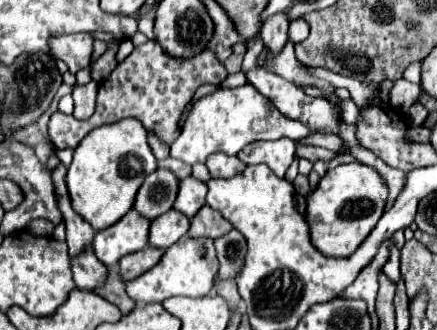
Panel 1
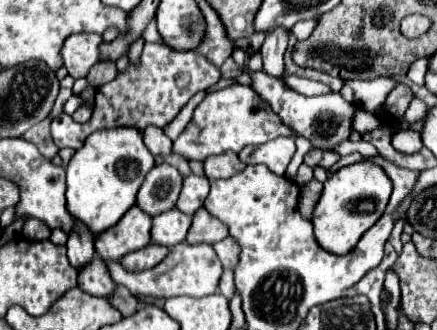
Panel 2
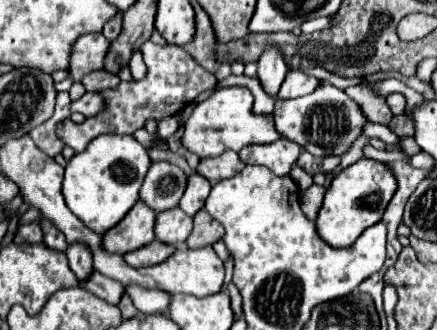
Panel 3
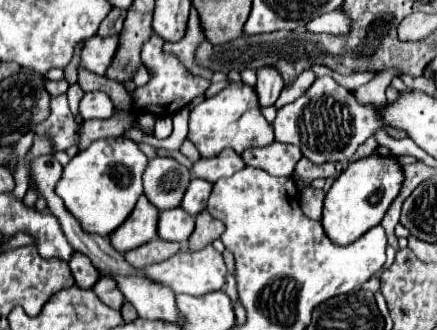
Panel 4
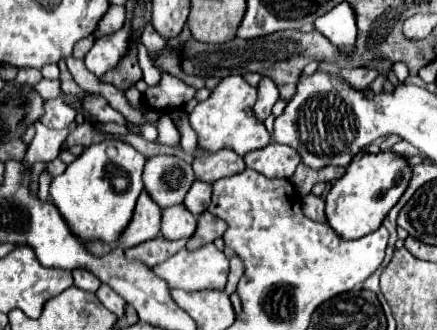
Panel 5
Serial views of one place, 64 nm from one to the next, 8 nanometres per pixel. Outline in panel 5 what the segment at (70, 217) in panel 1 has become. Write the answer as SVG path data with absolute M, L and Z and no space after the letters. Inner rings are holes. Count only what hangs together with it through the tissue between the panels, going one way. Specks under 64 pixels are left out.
M74 270L74 286L82 288L82 290L88 290L88 292L96 292L100 288L100 280L88 272L88 270Z

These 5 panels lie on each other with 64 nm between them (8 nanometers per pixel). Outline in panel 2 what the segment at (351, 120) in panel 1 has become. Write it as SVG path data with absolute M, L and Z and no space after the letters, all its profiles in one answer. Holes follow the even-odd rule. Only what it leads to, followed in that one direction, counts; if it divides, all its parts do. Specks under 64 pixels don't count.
M356 110L356 116L354 116L354 130L358 130L358 134L368 134L372 130L378 130L382 128L382 122L372 116L370 112L364 112L364 110Z

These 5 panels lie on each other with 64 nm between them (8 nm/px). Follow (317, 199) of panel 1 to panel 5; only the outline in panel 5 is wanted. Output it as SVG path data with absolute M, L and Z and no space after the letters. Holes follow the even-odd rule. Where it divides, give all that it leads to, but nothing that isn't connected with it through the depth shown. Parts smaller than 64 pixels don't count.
M396 152L364 154L356 158L346 168L346 174L332 184L326 196L328 224L346 240L356 240L374 232L382 224L386 214L392 210L392 206L406 192L410 178L412 178L412 168L408 160Z

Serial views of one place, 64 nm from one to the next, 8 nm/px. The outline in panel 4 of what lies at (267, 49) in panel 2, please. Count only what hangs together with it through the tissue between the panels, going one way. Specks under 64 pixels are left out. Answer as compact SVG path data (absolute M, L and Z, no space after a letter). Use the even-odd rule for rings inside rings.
M272 66L258 68L256 92L258 92L258 104L260 104L260 108L272 106L278 100L280 90L282 90L282 76Z

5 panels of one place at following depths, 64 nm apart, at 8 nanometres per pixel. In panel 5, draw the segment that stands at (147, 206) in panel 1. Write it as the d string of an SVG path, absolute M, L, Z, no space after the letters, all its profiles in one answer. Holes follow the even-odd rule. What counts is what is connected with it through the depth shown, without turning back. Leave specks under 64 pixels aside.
M152 156L144 166L144 188L160 208L182 204L194 182L192 166L176 156Z

